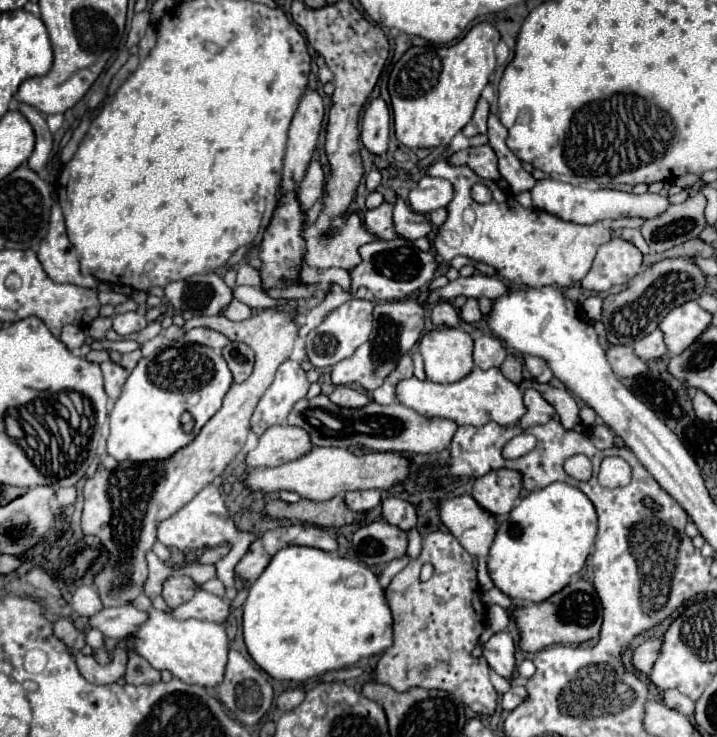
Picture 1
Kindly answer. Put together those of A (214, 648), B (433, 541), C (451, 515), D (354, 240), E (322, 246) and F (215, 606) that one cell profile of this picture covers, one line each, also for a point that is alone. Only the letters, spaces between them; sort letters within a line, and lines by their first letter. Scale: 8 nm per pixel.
A
B
C
D E
F

